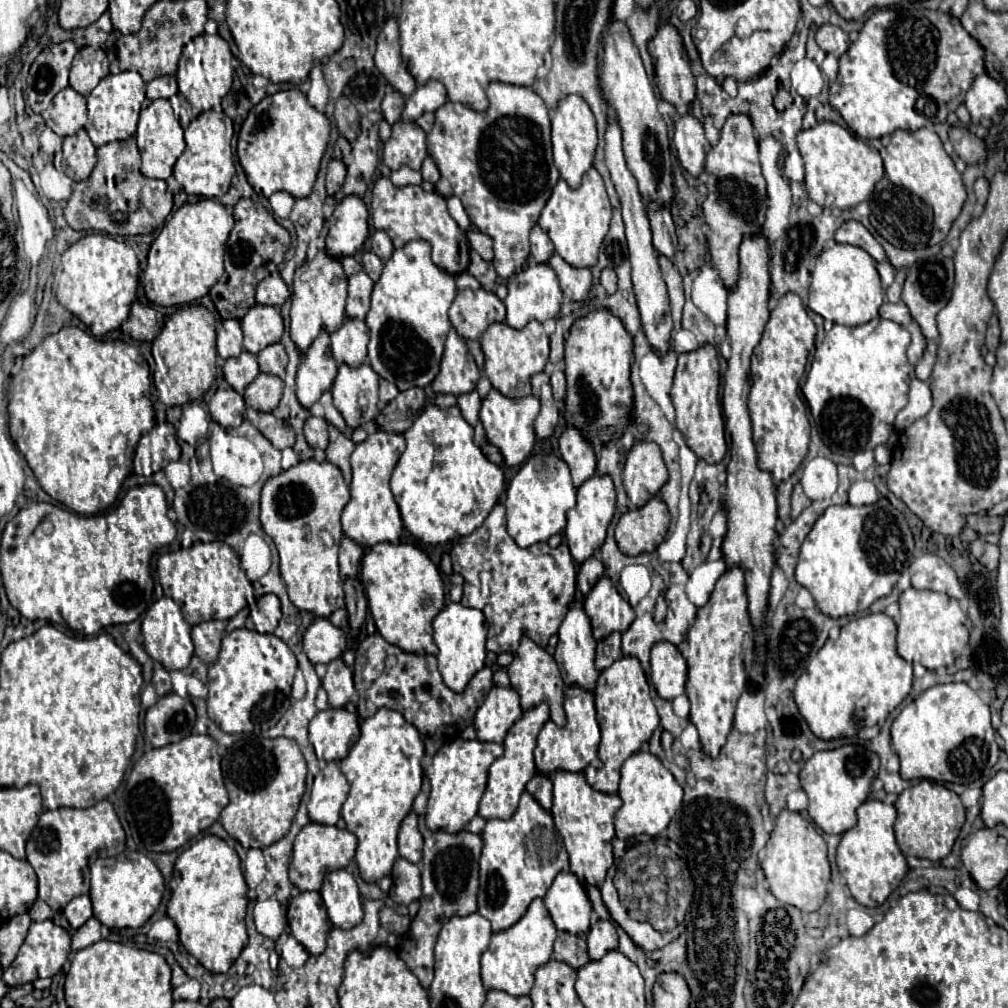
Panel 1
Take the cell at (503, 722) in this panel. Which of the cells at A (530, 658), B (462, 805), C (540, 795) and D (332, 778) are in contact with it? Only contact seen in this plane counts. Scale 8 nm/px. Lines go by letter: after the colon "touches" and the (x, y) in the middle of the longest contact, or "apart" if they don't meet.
A: touches (518, 696)
B: touches (488, 741)
C: apart
D: apart

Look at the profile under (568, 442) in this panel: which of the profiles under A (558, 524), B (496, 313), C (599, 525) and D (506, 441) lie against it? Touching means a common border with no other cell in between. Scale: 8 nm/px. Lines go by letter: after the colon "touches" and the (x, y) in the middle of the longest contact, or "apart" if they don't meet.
A: touches (568, 469)
B: apart
C: touches (586, 480)
D: apart

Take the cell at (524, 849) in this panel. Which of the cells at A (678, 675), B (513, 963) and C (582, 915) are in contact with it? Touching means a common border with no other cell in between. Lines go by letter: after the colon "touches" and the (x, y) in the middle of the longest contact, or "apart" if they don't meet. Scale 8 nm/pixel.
A: apart
B: touches (520, 917)
C: touches (552, 882)

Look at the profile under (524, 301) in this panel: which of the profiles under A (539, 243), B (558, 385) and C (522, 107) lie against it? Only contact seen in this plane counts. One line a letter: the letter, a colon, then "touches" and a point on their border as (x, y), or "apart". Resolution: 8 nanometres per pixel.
A: touches (539, 262)
B: apart
C: touches (518, 271)

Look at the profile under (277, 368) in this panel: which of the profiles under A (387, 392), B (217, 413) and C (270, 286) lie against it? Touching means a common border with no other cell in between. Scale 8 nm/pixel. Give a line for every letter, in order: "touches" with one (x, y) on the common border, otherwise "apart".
A: apart
B: apart
C: apart

